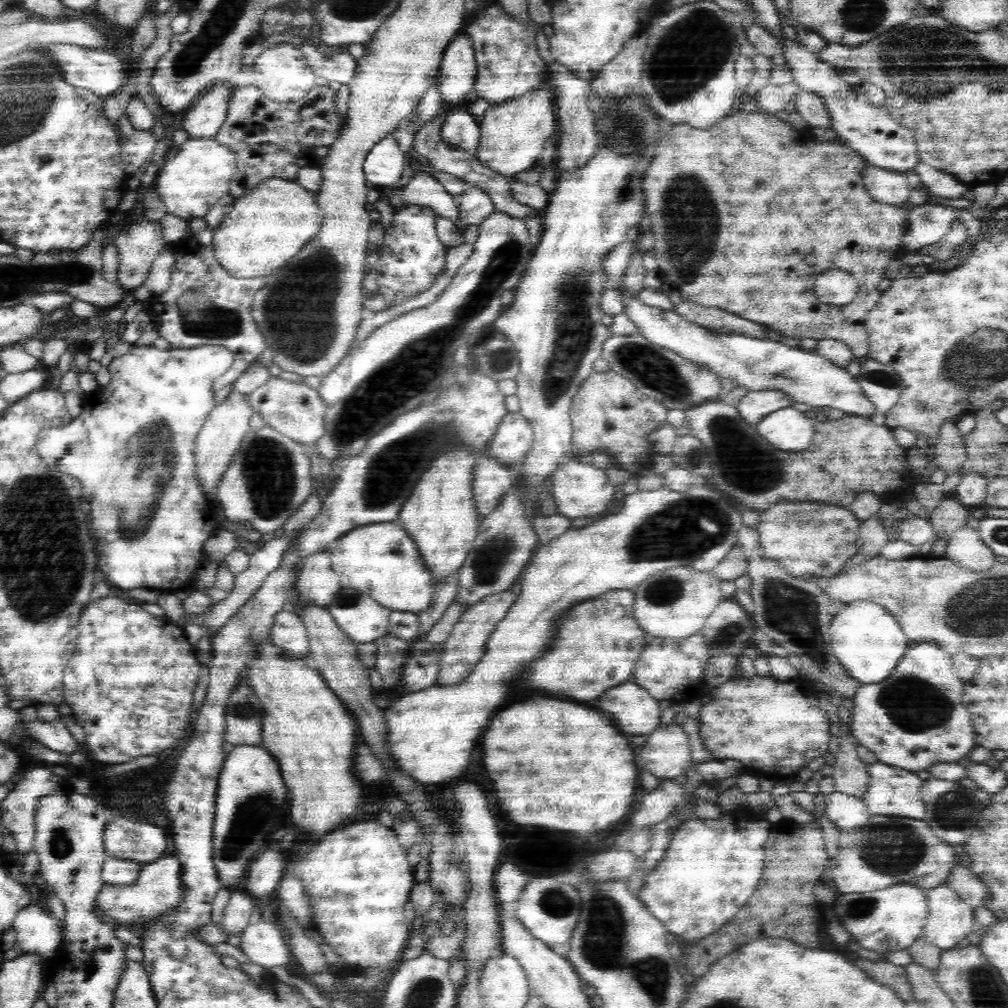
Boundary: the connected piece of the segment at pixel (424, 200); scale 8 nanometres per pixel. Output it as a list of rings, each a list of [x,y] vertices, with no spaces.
[[[416,171],[407,186],[390,194],[389,202],[393,210],[402,210],[404,206],[426,206],[452,222],[459,217],[454,195],[447,192],[430,171]]]

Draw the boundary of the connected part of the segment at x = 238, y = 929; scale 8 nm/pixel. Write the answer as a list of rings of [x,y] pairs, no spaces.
[[[248,891],[232,892],[220,923],[227,936],[241,935],[241,932],[250,924],[250,914],[258,907],[258,903]]]

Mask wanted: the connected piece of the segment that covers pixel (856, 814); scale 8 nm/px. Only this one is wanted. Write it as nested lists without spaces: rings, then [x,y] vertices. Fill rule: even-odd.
[[[838,791],[826,796],[817,814],[826,815],[842,832],[866,824],[871,817],[863,798]]]

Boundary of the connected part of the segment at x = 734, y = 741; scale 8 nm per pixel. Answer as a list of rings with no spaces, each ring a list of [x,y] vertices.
[[[737,676],[721,684],[712,694],[714,698],[711,696],[710,702],[700,708],[696,721],[706,748],[716,756],[714,759],[740,760],[744,768],[752,770],[756,770],[756,766],[760,770],[768,768],[764,774],[769,777],[796,773],[810,760],[829,750],[831,713],[822,708],[818,698],[806,694],[796,682],[776,682],[770,676]]]

